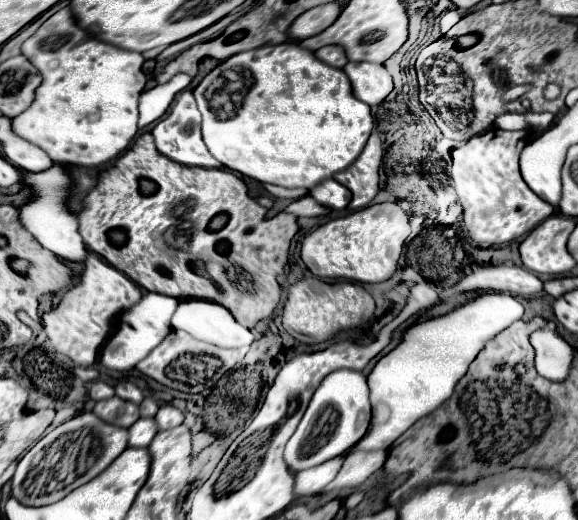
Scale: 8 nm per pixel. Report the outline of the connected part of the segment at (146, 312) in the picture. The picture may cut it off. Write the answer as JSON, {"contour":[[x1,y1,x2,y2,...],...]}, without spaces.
{"contour":[[144,293,136,305,132,305,126,313,122,313,122,321,114,337,102,347,100,363,106,369,114,371,130,371,140,363,171,330,171,317,175,312,179,300,158,293]]}

